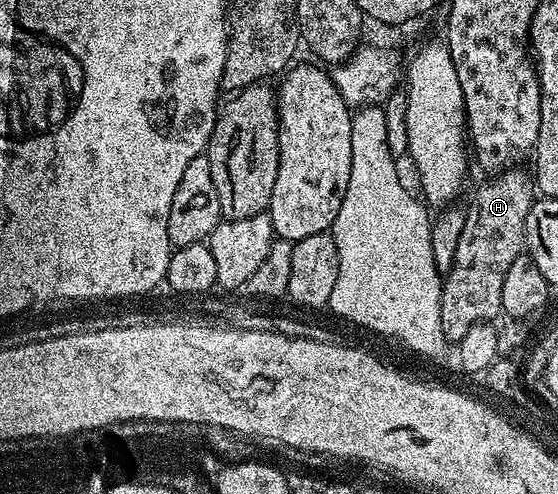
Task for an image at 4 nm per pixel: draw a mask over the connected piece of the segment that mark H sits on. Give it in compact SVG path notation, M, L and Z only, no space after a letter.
M508 168L502 174L494 176L493 181L481 186L474 195L469 207L466 208L466 221L457 251L455 252L454 265L444 276L441 299L442 331L448 342L457 343L465 337L475 324L492 322L502 314L501 296L502 286L505 283L505 274L510 265L521 254L524 254L527 237L527 219L529 209L535 200L535 186L532 176L527 172L519 171L520 168Z

